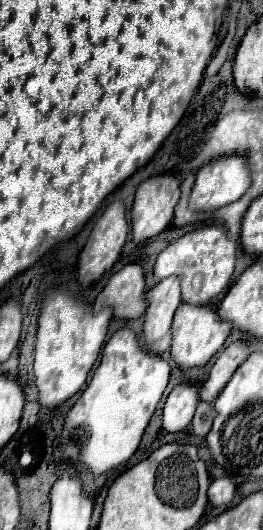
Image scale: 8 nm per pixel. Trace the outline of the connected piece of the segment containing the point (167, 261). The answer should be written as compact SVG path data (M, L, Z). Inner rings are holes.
M213 224L213 226L195 228L191 232L185 232L177 240L173 240L159 254L153 274L159 280L169 278L169 276L181 276L183 302L207 304L231 286L231 280L233 280L231 276L235 270L235 250L237 250L237 244L229 240L229 232L225 226Z

